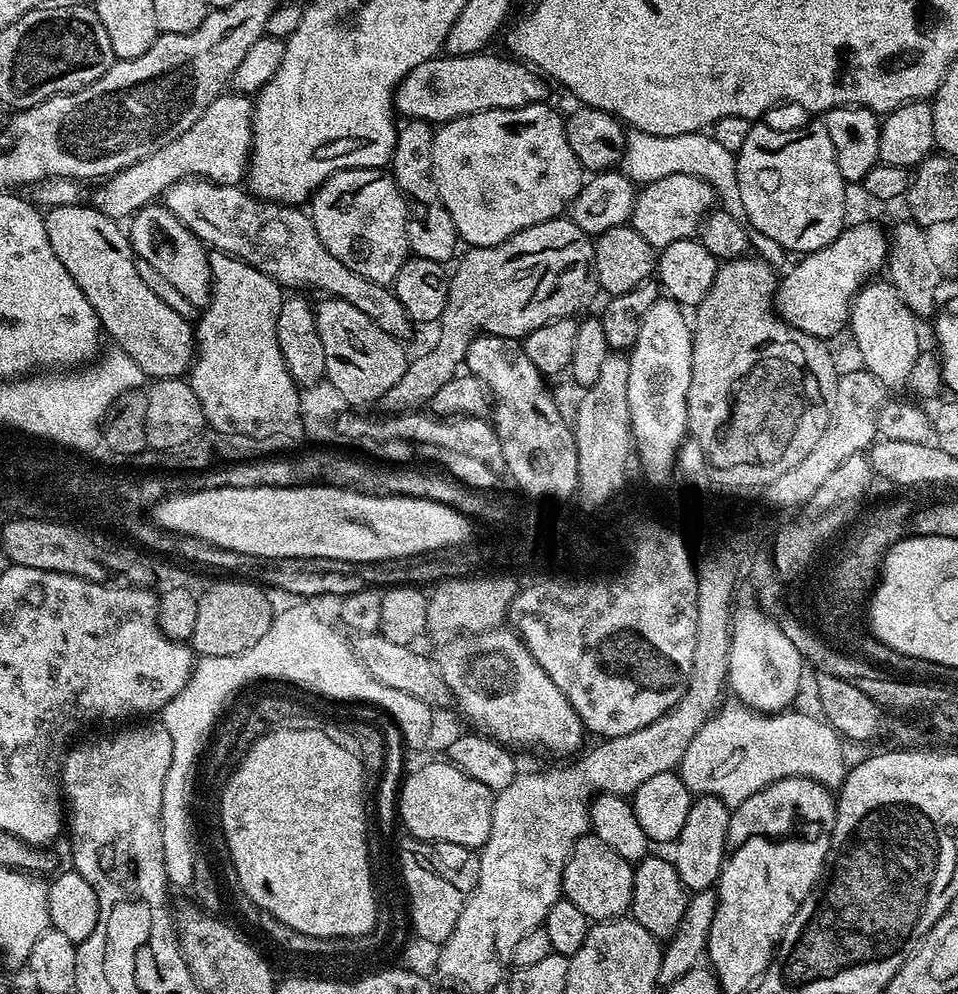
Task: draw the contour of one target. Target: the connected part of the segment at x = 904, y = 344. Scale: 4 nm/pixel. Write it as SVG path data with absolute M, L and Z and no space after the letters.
M876 278L852 299L850 333L862 352L864 368L882 381L885 389L900 388L912 379L914 362L922 350L918 317L898 298L898 290L887 279Z

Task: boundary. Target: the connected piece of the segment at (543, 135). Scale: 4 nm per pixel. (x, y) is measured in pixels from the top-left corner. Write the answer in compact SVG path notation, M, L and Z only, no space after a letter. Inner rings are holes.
M541 102L539 104L527 104L521 108L495 108L494 110L486 110L462 118L454 118L435 129L432 177L446 210L450 210L450 218L454 218L456 235L463 243L465 240L465 245L473 248L498 246L499 243L506 242L512 235L526 230L527 227L544 223L556 217L563 217L569 211L572 201L576 199L576 195L583 188L586 172L585 169L581 168L578 158L574 158L574 150L570 150L570 142L566 142L565 117L563 115L559 116L550 105L551 103Z

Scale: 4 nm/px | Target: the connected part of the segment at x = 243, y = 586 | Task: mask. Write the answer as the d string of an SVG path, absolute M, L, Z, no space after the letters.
M224 580L221 584L212 584L204 593L198 596L198 616L195 619L190 647L193 653L200 656L229 656L230 654L243 654L270 630L274 607L268 601L268 596L256 584L247 584L244 580Z

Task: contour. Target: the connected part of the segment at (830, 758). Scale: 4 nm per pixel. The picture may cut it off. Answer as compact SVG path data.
M739 702L727 704L725 703L716 715L702 726L702 730L696 735L694 742L690 742L682 758L678 774L683 778L689 792L696 796L713 796L724 804L735 806L787 776L810 778L826 785L830 790L839 789L843 784L846 775L846 744L840 733L835 732L827 720L819 715L807 716L806 713L794 712L795 710L764 715Z

